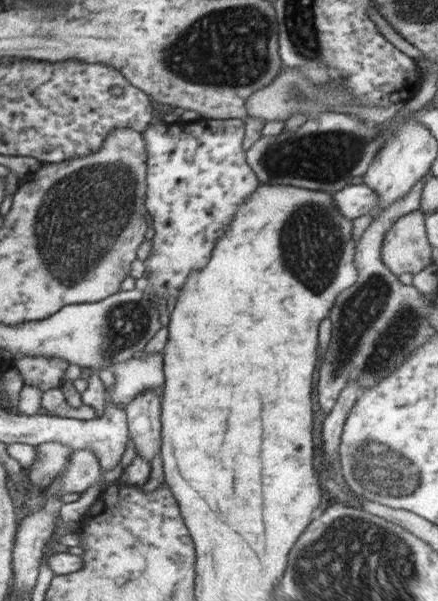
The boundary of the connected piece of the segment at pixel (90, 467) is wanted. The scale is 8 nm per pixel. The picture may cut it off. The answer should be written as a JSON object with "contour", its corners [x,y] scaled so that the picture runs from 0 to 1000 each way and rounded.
{"contour":[[[174,747],[160,755],[151,785],[132,802],[119,802],[105,824],[112,825],[126,817],[137,825],[151,820],[187,820],[217,805],[226,805],[228,817],[235,817],[253,807],[253,802],[240,804],[231,787],[226,762],[210,747]]]}

